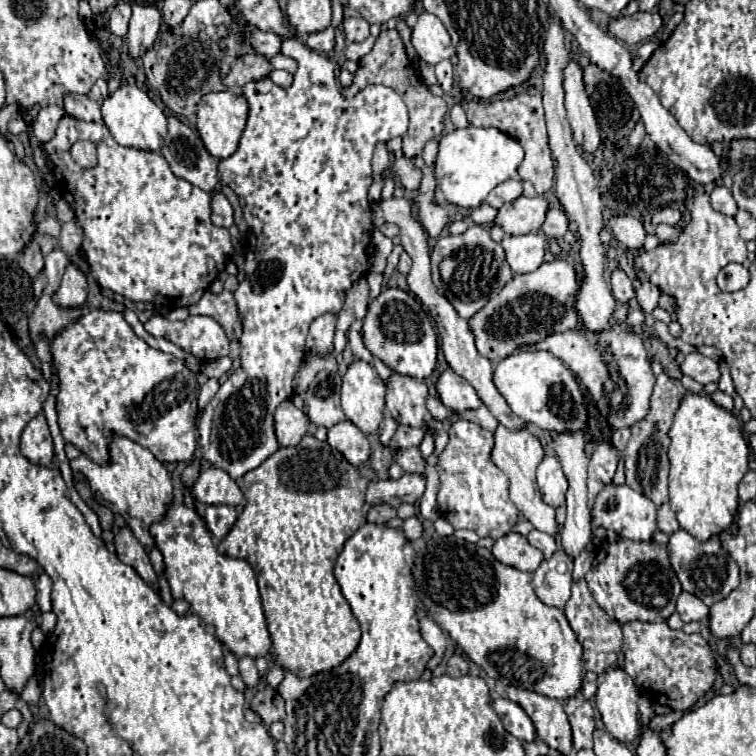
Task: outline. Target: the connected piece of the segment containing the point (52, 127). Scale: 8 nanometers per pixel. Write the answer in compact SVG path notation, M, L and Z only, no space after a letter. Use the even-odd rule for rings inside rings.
M47 106L47 108L39 110L37 120L33 124L33 134L39 140L39 144L45 144L55 136L55 130L57 130L63 114L65 112L59 106Z

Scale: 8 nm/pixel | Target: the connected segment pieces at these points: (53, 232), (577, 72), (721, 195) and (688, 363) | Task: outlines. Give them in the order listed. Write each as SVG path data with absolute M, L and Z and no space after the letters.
M47 214L45 220L39 222L37 225L37 231L58 238L61 231L61 224L57 219L51 218L51 216Z
M569 56L567 66L563 68L563 76L565 76L563 78L565 110L573 130L573 138L585 152L595 152L601 142L599 126L583 86L583 68L577 58Z
M715 186L715 190L711 192L711 206L717 212L721 212L725 216L731 216L731 218L735 218L735 214L737 214L735 200L733 200L731 192L725 186Z
M691 352L685 356L685 360L681 364L681 372L691 376L693 380L697 380L703 386L709 382L719 382L719 378L721 378L719 364L711 358L705 358L699 352Z

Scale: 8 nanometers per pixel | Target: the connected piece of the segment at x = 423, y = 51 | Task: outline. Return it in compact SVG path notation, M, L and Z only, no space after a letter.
M423 12L413 28L413 46L419 58L427 64L439 64L441 60L449 60L455 52L451 52L451 38L441 24L441 20L429 12Z

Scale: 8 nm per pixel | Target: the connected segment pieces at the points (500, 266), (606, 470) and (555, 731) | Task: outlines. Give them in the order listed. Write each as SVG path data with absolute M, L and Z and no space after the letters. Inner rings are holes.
M477 224L471 226L465 234L459 234L459 236L445 234L437 240L437 244L431 252L431 272L433 272L435 286L445 292L443 296L453 304L457 314L465 320L473 318L489 302L489 298L499 294L503 290L503 286L513 278L513 272L507 266L501 244L493 242L489 236L489 230L483 226L477 226ZM445 258L453 258L457 262L457 268L449 282L443 280L439 274L439 264Z
M597 444L591 462L589 462L589 478L587 478L587 486L589 486L589 508L593 510L595 498L597 494L611 484L613 474L617 470L617 462L619 462L619 452L611 446L611 444Z
M517 686L507 688L507 698L527 712L535 724L539 740L563 754L571 752L571 726L559 700Z

